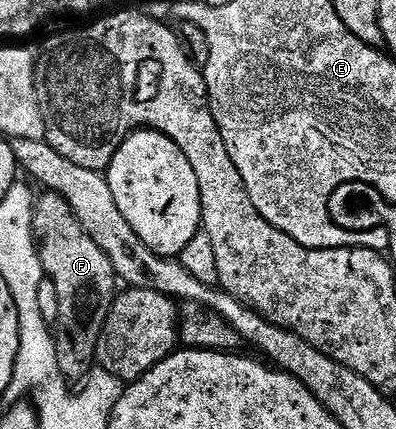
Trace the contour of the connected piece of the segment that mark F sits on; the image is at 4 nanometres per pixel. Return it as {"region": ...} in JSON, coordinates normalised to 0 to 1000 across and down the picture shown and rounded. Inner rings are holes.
{"region":[[[111,445],[104,457],[81,485],[81,543],[91,550],[114,643],[146,681],[146,739],[136,755],[146,860],[167,888],[212,888],[245,853],[247,786],[298,685],[293,629],[278,618],[278,599],[247,580],[237,552],[207,534],[154,455]]]}

